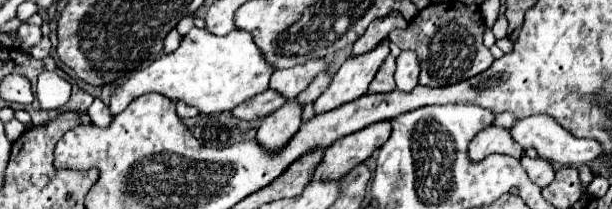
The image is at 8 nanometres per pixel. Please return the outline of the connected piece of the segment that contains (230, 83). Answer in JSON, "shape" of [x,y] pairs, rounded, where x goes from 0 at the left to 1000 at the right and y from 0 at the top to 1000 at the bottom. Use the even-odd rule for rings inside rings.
{"shape":[[[315,129],[296,196],[292,234],[263,263],[243,316],[209,349],[201,407],[181,455],[181,550],[198,541],[217,474],[234,445],[263,445],[279,483],[299,483],[302,502],[322,512],[328,541],[377,531],[400,474],[440,426],[446,330],[433,301],[426,234],[413,206],[404,148],[377,148],[364,177],[345,167],[335,139]]]}

